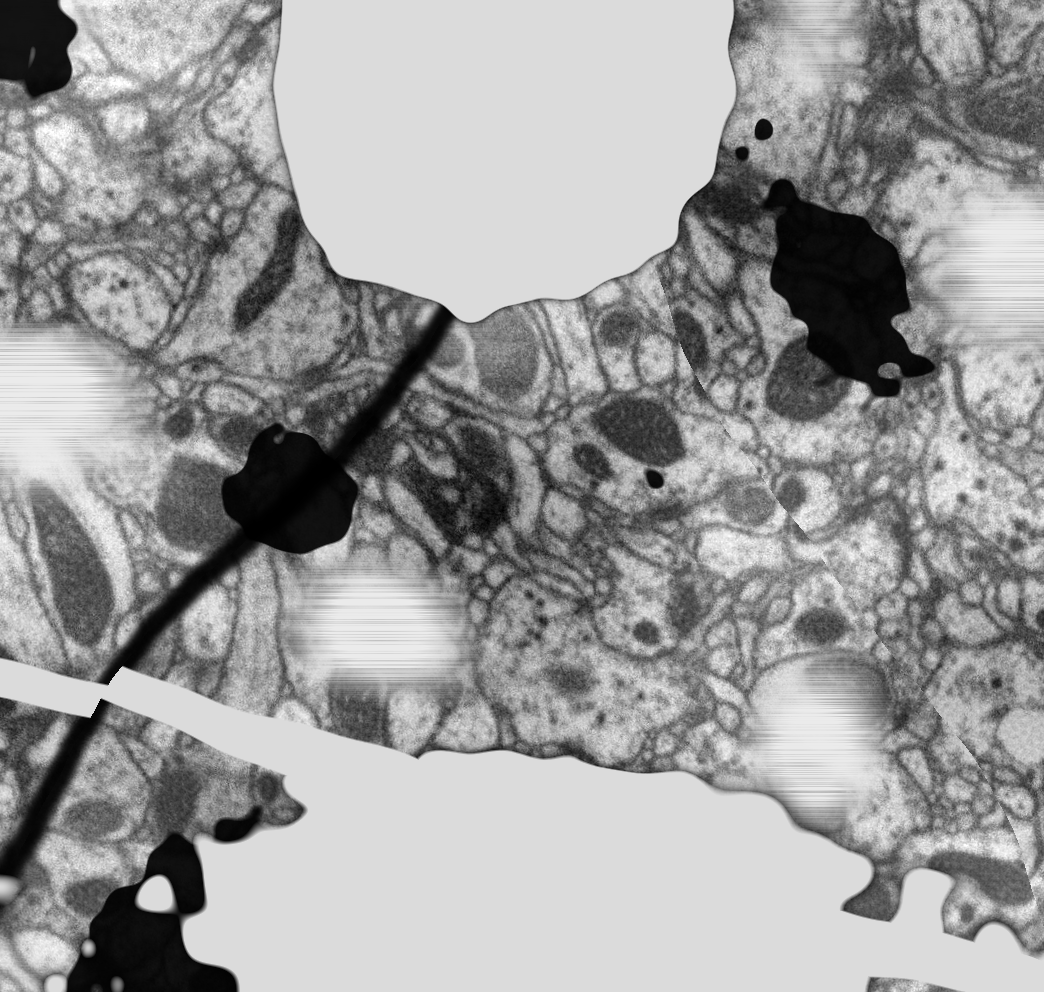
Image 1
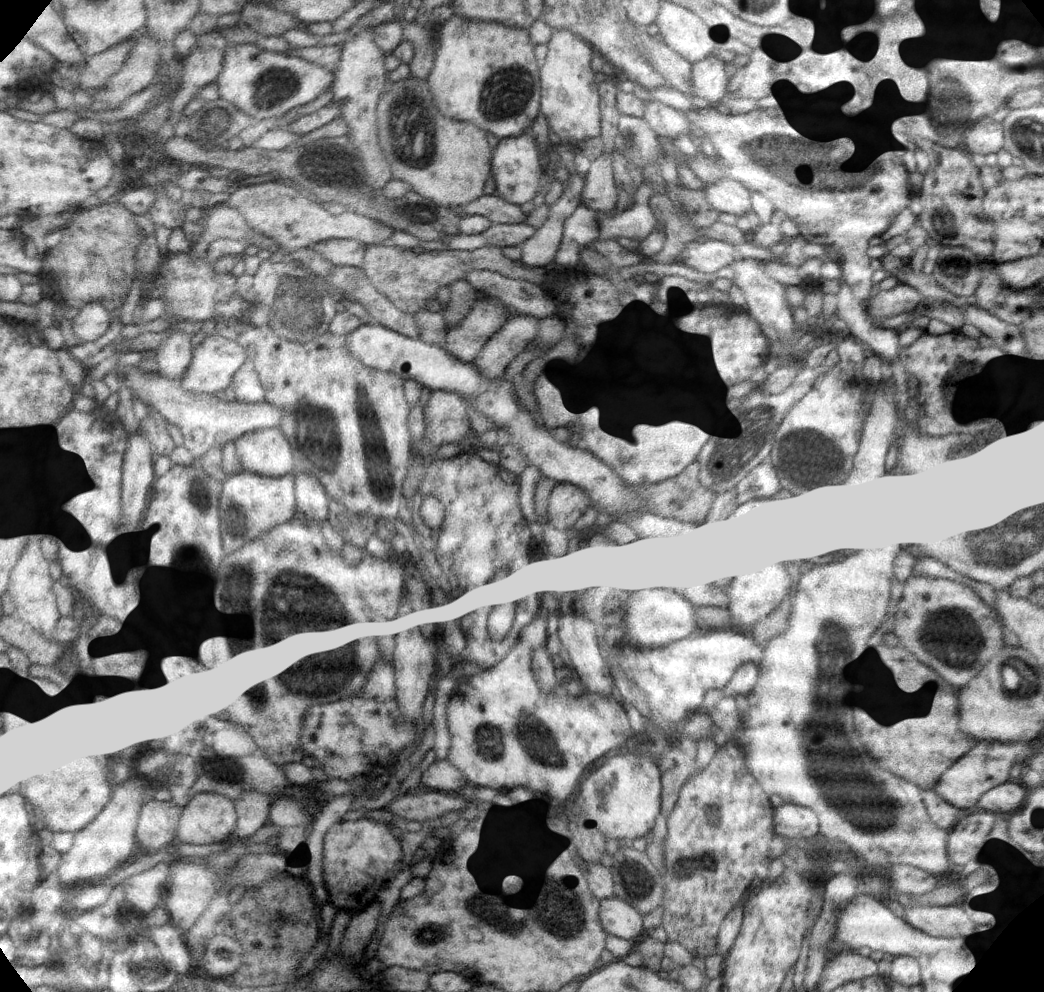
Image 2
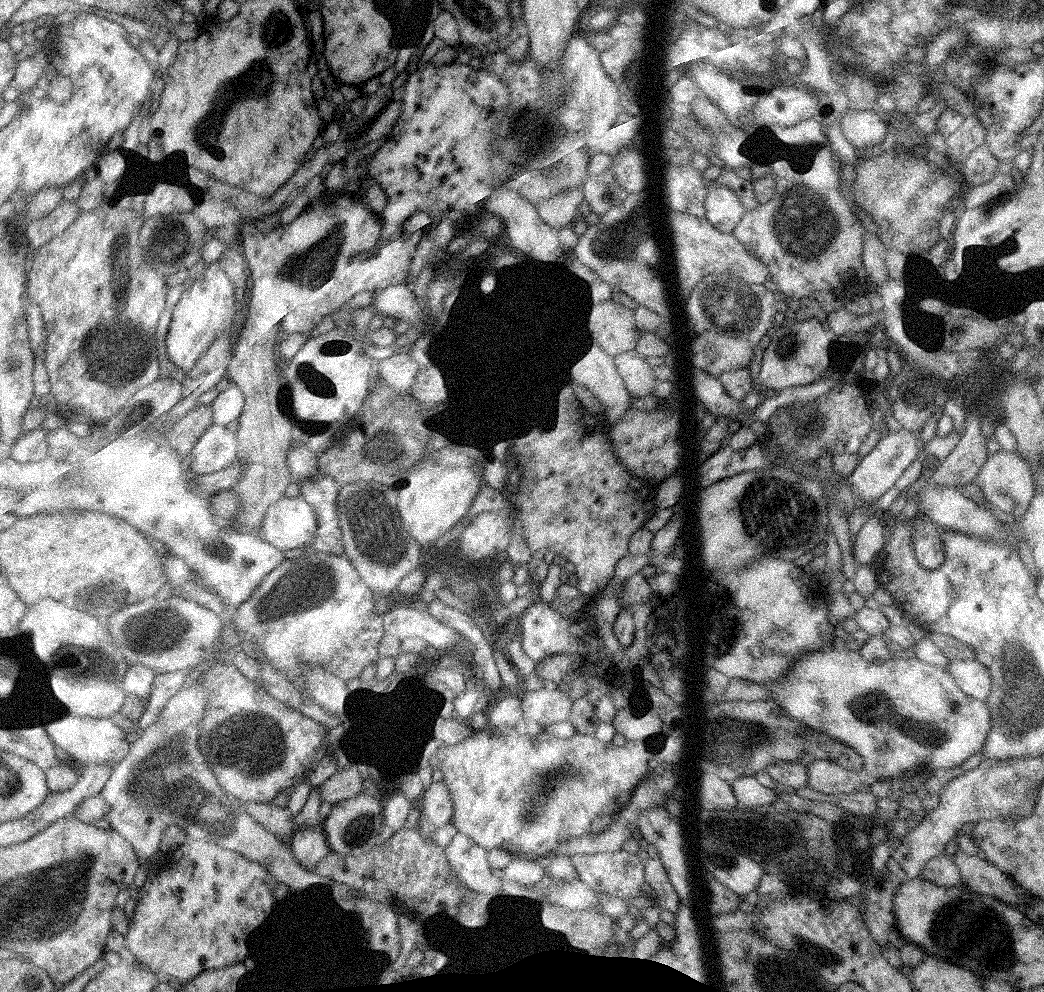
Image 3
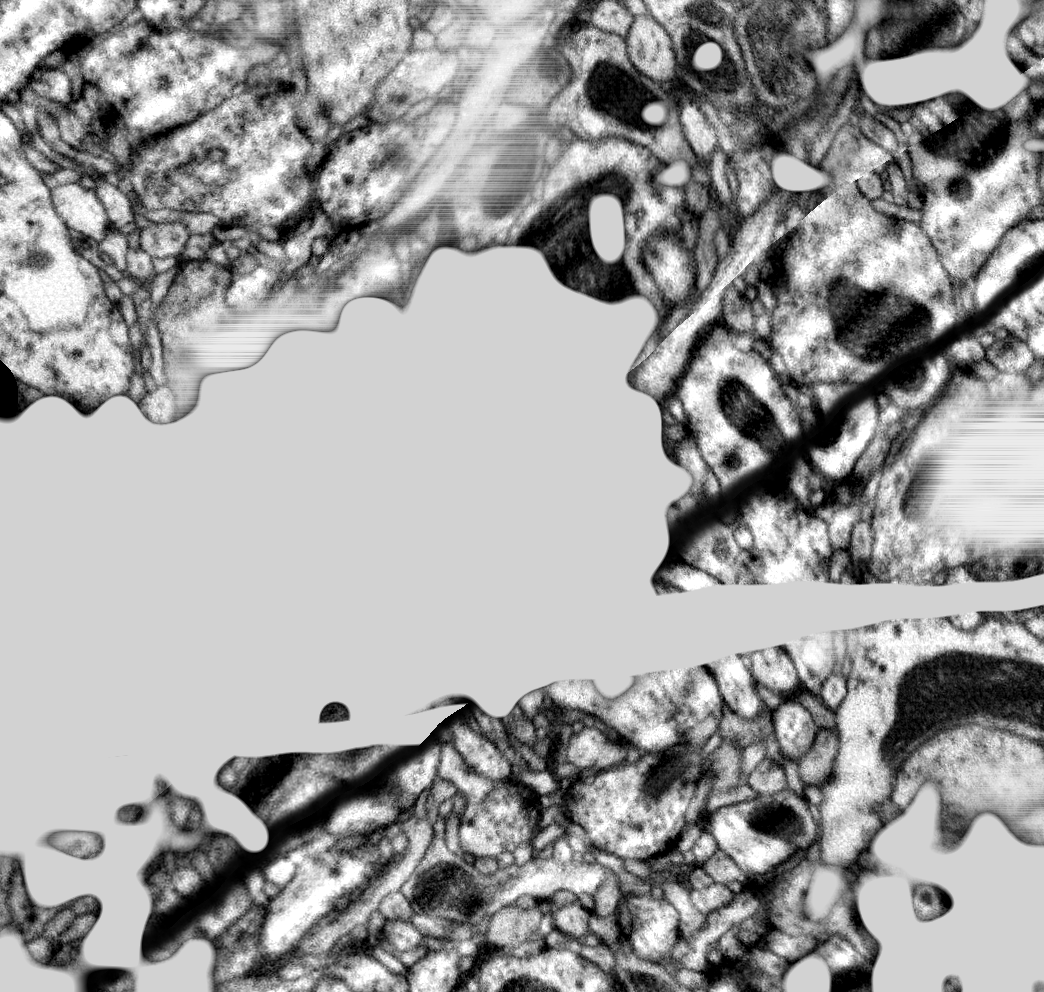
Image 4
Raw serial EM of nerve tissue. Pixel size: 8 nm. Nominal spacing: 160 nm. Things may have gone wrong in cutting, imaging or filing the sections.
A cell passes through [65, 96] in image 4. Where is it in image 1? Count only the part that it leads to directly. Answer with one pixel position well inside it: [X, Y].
[1016, 17]

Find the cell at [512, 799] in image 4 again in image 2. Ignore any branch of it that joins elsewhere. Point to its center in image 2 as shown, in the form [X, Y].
[495, 208]

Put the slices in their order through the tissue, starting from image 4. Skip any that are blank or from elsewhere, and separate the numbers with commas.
4, 2, 3, 1

